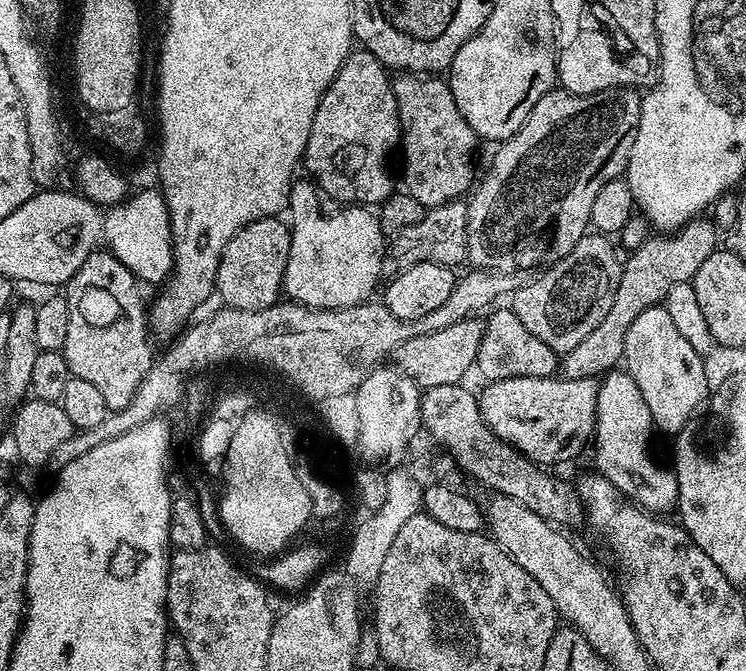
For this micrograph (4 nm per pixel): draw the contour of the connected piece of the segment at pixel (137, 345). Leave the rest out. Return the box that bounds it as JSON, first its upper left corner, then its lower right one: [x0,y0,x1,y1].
[62,250,154,413]

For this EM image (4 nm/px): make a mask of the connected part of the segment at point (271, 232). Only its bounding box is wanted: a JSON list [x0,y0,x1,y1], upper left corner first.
[215,218,291,311]

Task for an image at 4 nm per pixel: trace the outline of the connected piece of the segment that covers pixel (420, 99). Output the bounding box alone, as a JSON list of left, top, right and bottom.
[392,72,478,209]

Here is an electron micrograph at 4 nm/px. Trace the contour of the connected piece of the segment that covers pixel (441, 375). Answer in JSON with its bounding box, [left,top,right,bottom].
[395,318,484,389]

